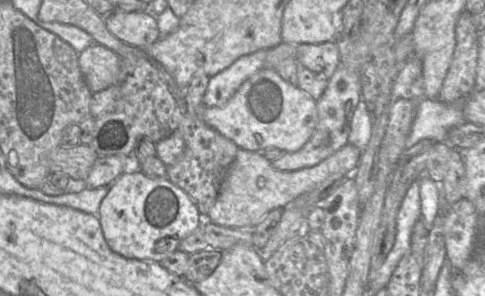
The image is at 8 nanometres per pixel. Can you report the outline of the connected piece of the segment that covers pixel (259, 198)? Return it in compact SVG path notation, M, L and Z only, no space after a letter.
M347 144L313 167L296 171L279 171L263 152L239 148L207 217L216 225L254 229L271 210L283 209L297 197L312 191L327 179L336 179L349 172L355 172L362 152L358 147Z

